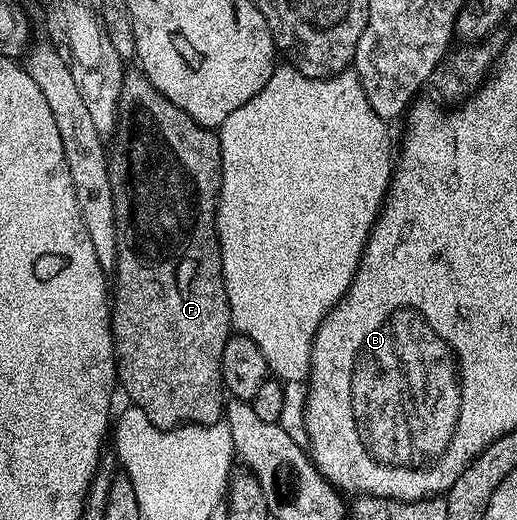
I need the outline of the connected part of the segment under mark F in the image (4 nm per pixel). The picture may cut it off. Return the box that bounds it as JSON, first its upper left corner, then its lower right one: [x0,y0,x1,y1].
[107,72,233,430]

